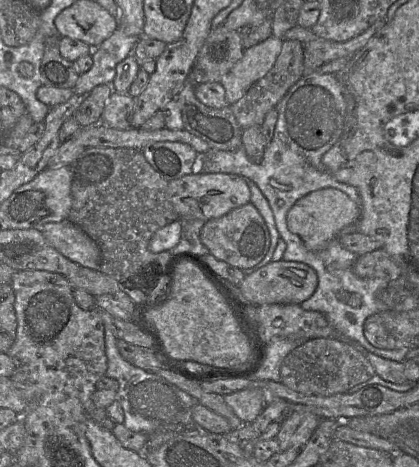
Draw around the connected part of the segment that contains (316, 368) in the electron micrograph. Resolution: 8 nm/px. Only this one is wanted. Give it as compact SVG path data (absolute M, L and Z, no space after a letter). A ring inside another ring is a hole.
M315 338L304 341L285 357L280 374L280 382L294 391L331 396L347 393L351 388L368 382L376 372L370 361L351 343L333 338Z

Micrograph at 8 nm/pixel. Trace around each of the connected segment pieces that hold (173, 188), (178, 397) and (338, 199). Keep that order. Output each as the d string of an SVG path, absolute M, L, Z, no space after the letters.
M190 173L171 180L168 197L181 219L207 221L219 218L250 202L250 190L245 178L232 173Z
M110 328L104 330L107 370L105 376L115 379L118 384L116 399L124 411L123 424L130 430L154 434L162 431L183 431L195 428L192 410L199 402L161 376L147 372L126 361L117 347L117 338Z
M323 188L298 199L287 213L288 229L298 235L311 251L320 251L330 241L340 237L340 231L355 222L361 208L349 196L336 188Z

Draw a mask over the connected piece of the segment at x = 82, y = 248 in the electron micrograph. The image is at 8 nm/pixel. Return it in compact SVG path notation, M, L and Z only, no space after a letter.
M68 218L61 222L46 223L34 228L39 229L47 242L69 260L83 267L100 270L101 254L98 245Z

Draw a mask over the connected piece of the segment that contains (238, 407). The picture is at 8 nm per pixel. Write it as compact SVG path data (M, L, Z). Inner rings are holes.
M260 388L243 389L223 396L243 423L252 423L267 403L267 397Z

